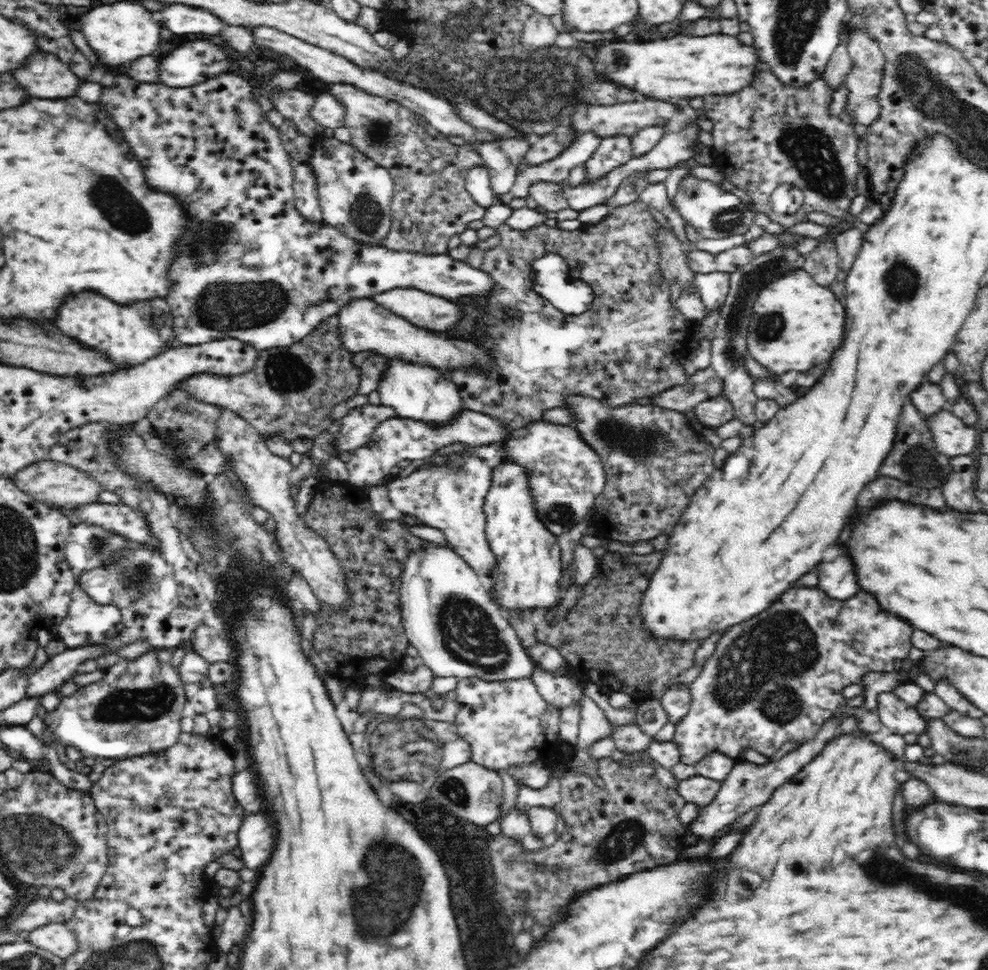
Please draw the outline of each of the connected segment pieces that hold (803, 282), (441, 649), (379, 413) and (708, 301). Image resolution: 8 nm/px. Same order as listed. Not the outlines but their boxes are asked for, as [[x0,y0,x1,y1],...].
[[748,268,846,375],[400,545,530,681],[336,404,400,456],[693,273,729,315]]

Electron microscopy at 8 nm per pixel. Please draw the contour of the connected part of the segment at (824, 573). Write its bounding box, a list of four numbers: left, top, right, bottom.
[819,556,860,600]

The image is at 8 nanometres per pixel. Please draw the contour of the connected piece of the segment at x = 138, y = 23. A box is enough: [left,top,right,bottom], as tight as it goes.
[77,2,158,66]

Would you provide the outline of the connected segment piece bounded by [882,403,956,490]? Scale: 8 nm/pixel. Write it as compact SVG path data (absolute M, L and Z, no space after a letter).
M907 404L903 410L896 446L890 452L890 456L886 458L882 472L892 478L898 478L910 486L928 488L928 490L940 488L948 476L956 474L956 467L952 465L952 457L940 452L936 444L930 417L920 413L914 404Z

